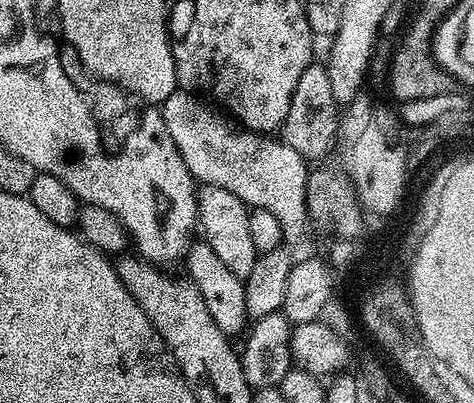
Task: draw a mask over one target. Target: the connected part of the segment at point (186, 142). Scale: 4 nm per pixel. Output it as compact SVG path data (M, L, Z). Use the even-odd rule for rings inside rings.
M177 89L162 102L160 108L168 133L176 143L191 177L202 185L224 187L249 208L269 211L279 219L280 247L261 254L245 280L246 314L251 320L279 312L288 275L297 264L306 262L314 255L307 233L310 221L306 195L310 169L306 158L279 138L243 128L195 93ZM176 102L184 105L182 113L172 111Z

